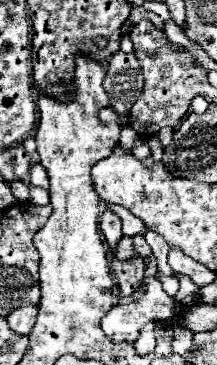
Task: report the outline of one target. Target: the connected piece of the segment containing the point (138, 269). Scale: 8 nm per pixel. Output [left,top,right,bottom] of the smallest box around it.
[112,255,144,297]

